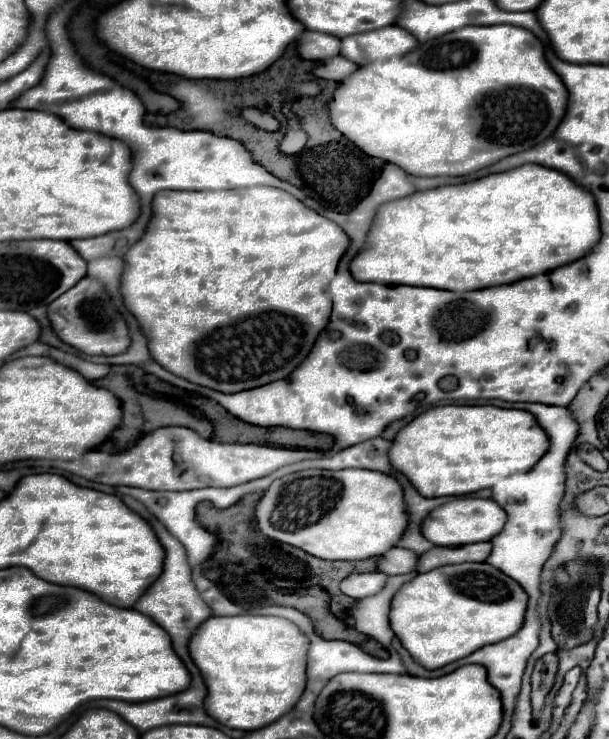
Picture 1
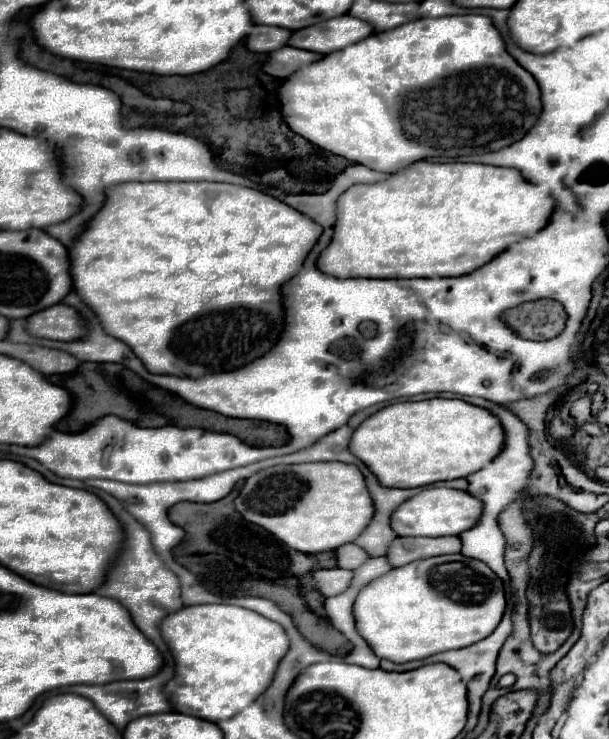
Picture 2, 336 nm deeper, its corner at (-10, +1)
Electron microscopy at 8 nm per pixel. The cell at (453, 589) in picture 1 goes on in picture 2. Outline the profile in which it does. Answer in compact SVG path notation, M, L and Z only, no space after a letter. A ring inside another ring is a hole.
M462 554L434 556L416 560L400 568L392 568L386 576L378 576L374 584L362 588L354 602L354 620L358 620L358 634L370 644L378 658L390 662L422 660L438 652L466 648L484 636L488 636L504 616L506 598L502 580L480 560L466 558Z

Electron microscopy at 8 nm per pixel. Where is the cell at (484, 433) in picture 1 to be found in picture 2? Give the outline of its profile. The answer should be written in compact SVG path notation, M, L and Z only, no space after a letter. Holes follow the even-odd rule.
M432 398L424 402L396 402L368 416L354 430L354 436L350 438L350 452L354 452L354 456L358 456L364 464L368 464L368 468L374 472L374 476L378 476L378 482L382 486L420 488L442 480L466 478L468 474L488 464L494 456L498 456L502 444L504 444L502 426L494 414L486 412L484 408L472 406L464 400Z

